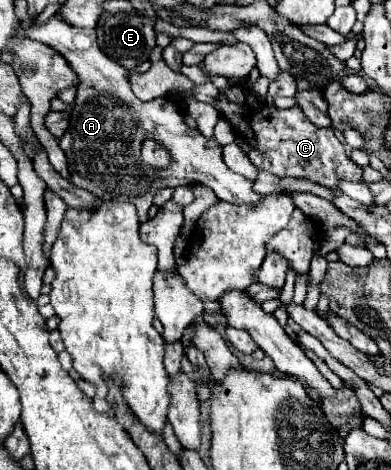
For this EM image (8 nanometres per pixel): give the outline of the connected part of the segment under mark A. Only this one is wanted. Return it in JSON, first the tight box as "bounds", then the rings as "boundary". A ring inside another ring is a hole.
{"bounds":[16,16,262,222],"boundary":[[[52,16],[46,24],[18,22],[16,30],[24,30],[28,38],[34,38],[66,56],[70,68],[78,72],[82,84],[78,84],[76,104],[70,114],[70,126],[60,138],[60,148],[66,154],[70,184],[82,188],[102,200],[126,200],[138,208],[140,222],[148,220],[148,208],[152,196],[162,188],[176,188],[186,184],[206,184],[220,200],[232,204],[256,204],[262,196],[252,190],[254,182],[228,170],[222,160],[222,146],[204,138],[198,130],[184,124],[184,112],[168,98],[154,98],[142,102],[134,96],[128,70],[110,60],[96,44],[96,32],[88,28],[74,28],[66,20]],[[150,138],[170,152],[172,160],[164,170],[152,170],[144,164],[140,150],[142,142]]]}

